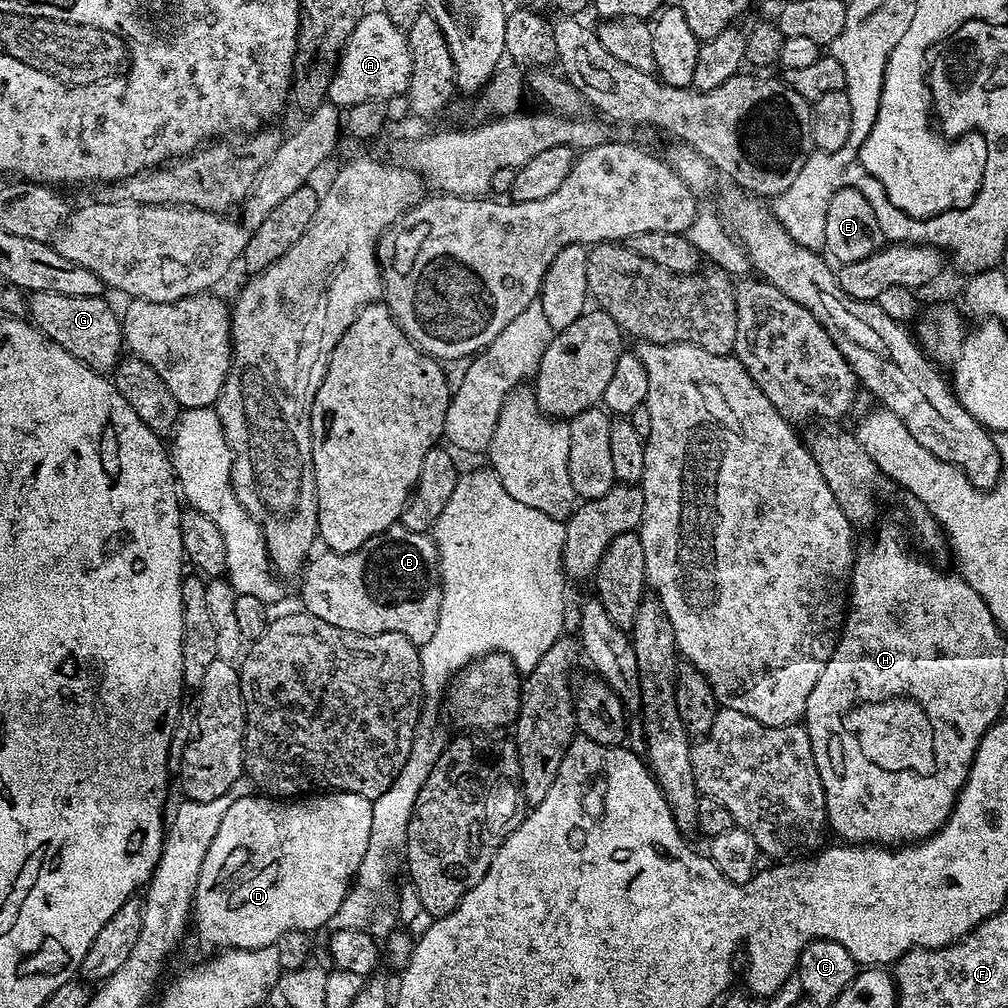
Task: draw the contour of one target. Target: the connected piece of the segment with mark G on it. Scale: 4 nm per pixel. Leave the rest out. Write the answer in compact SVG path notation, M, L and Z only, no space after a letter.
M42 290L27 297L27 315L36 329L58 342L66 354L74 354L78 362L90 366L95 372L108 374L120 363L126 345L121 317L117 309L115 312L106 301L104 296L54 294L50 290Z

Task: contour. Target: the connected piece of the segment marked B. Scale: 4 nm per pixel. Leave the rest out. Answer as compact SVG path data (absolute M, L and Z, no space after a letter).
M397 522L382 534L370 538L370 542L358 546L358 550L324 550L321 553L321 556L313 555L302 572L304 581L300 584L300 600L304 603L301 604L303 611L314 618L322 618L322 622L330 622L330 626L358 634L393 632L410 638L410 642L417 646L430 642L438 626L444 587L440 584L440 555L435 539L429 533L406 530Z

